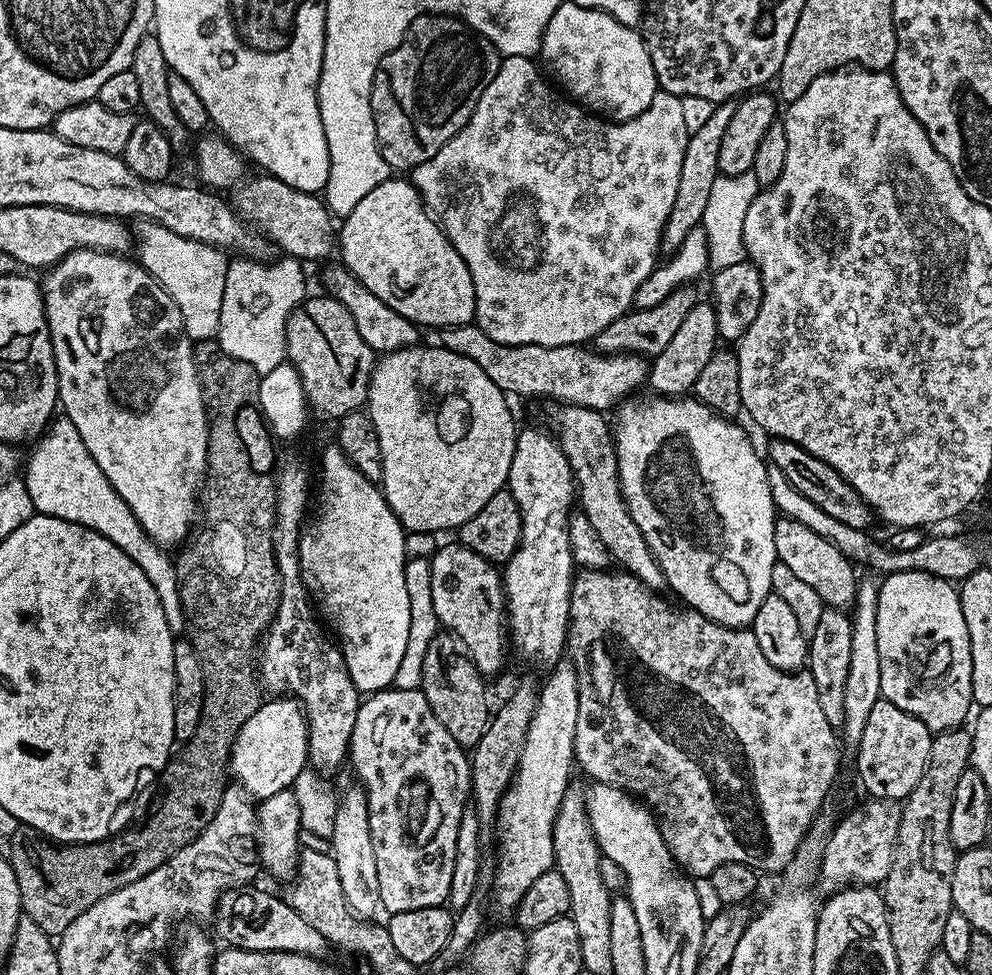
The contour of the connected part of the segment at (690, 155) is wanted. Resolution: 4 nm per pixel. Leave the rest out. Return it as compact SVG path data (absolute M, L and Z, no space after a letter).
M724 101L715 105L710 114L710 119L699 130L692 132L687 140L685 157L682 158L681 177L678 178L677 197L674 200L674 208L670 212L670 218L664 227L661 240L661 251L666 254L676 252L690 230L699 227L703 223L706 203L710 200L711 187L719 176L718 153L722 144L727 123L734 116L737 103Z

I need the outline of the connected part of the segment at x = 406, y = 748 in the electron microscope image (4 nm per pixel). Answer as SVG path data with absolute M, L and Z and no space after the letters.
M390 687L383 692L371 693L361 703L358 714L354 718L354 730L350 745L350 764L361 776L362 787L368 793L368 814L370 816L370 834L374 842L374 862L378 862L378 890L380 891L380 903L385 913L405 912L406 910L422 910L423 908L441 907L448 899L450 890L450 874L454 874L454 858L458 846L458 826L462 814L466 811L464 804L470 800L470 760L465 749L461 748L454 738L450 738L450 730L438 722L434 710L430 710L430 702L426 702L424 693L419 688Z

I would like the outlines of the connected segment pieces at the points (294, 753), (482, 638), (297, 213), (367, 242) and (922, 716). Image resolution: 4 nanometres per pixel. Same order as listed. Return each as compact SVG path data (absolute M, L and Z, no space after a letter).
M268 699L246 718L246 726L238 730L230 761L231 779L256 802L270 798L270 794L289 791L308 764L308 718L300 701Z
M459 542L448 544L430 556L432 561L432 597L437 625L455 634L474 666L485 678L491 678L504 664L506 648L506 601L504 581L497 565L474 554Z
M267 174L247 179L234 191L230 202L237 213L251 227L267 236L277 249L293 259L316 260L333 253L336 244L336 226L323 199L315 193L295 190L280 179Z
M389 178L374 186L374 190L370 190L370 194L366 194L366 198L362 198L362 202L358 202L358 206L354 206L354 210L343 217L341 224L338 228L339 259L344 267L360 279L362 286L366 286L370 294L378 294L378 298L382 298L390 310L398 310L402 318L425 329L457 328L475 321L476 295L470 270L466 270L466 262L462 262L458 250L454 250L446 233L440 229L432 213L424 207L424 200L411 179Z
M894 572L885 575L878 587L880 593L876 629L878 658L882 666L881 697L898 706L898 710L906 710L906 714L921 720L933 734L961 727L974 705L970 634L966 630L966 618L962 618L959 591L949 581L925 572Z

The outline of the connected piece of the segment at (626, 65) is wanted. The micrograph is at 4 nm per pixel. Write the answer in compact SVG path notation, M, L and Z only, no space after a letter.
M566 2L558 6L558 10L554 10L554 18L550 18L544 31L539 55L544 56L545 62L548 63L547 71L552 71L556 75L555 83L571 99L601 118L617 122L632 120L648 109L658 91L654 66L650 62L650 54L648 47L644 45L643 35L636 28L627 28L610 14L578 6L574 2Z

